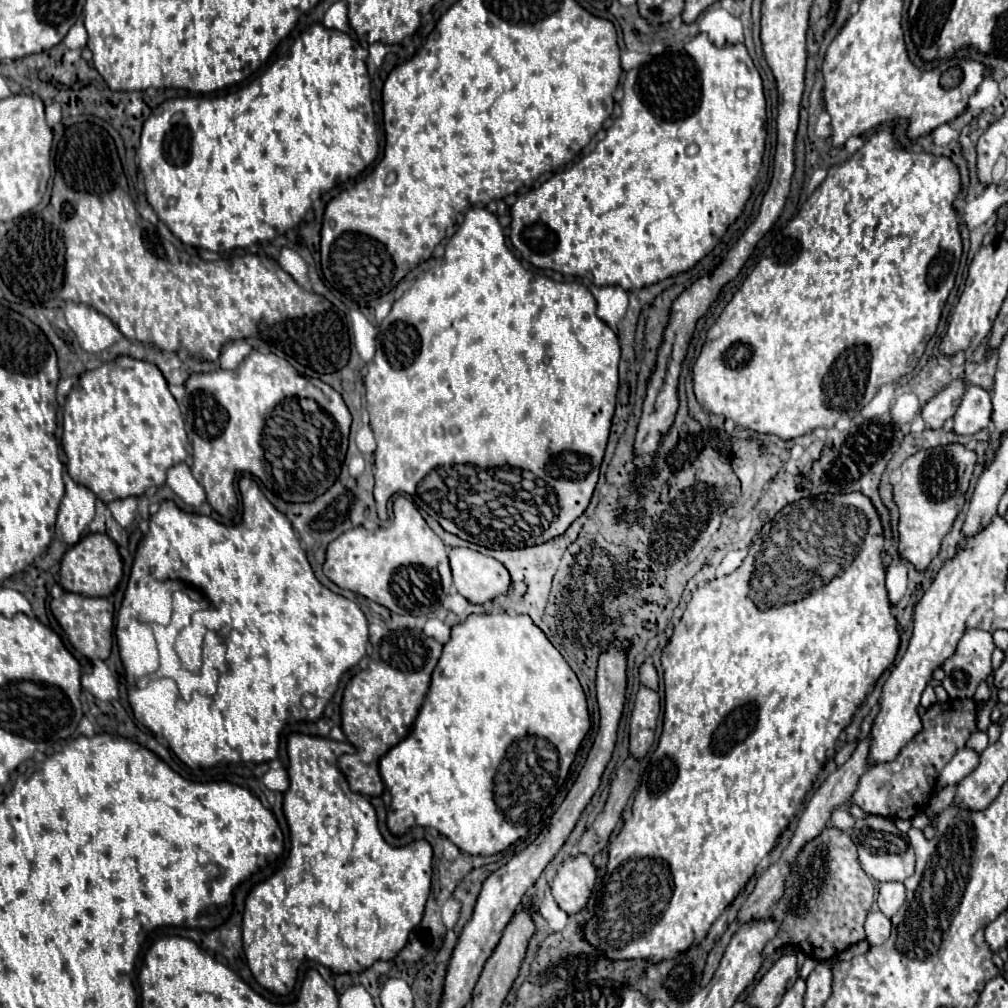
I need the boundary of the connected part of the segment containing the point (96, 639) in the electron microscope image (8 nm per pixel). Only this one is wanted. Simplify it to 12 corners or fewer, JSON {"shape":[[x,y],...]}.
{"shape":[[64,593],[50,603],[72,647],[108,659],[114,605]]}

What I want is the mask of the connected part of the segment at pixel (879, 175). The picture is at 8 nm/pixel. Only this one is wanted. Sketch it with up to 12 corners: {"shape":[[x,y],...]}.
{"shape":[[870,135],[762,255],[700,405],[794,439],[918,365],[960,171]]}

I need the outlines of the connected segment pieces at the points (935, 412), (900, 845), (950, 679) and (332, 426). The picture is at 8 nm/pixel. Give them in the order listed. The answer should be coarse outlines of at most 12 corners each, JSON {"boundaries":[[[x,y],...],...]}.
{"boundaries":[[[952,381],[922,409],[926,427],[944,427],[958,409],[964,381]],[[858,819],[852,841],[876,881],[914,873],[914,849],[894,823]],[[968,629],[944,663],[942,687],[952,699],[972,697],[992,675],[994,641]],[[286,359],[192,375],[194,479],[236,517],[252,473],[288,503],[334,485],[352,415]]]}

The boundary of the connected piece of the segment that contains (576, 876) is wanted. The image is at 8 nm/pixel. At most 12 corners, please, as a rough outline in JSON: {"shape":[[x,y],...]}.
{"shape":[[586,855],[568,859],[552,895],[568,915],[592,895],[596,869]]}

